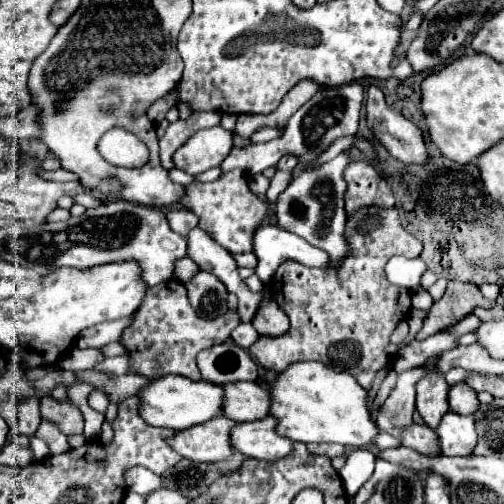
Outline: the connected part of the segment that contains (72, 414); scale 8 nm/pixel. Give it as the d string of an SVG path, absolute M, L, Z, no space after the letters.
M46 394L42 396L40 412L42 412L42 418L56 422L64 434L82 434L84 416L70 398L56 400L54 396Z

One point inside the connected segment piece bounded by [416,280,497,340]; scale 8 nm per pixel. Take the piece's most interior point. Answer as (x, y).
(460, 299)

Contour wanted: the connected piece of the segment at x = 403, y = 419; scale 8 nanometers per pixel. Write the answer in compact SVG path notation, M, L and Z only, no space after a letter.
M418 366L412 370L406 370L400 374L396 388L388 396L388 400L382 404L382 412L378 414L376 422L380 432L388 432L396 438L400 438L402 430L408 428L412 414L414 414L414 398L416 398L416 384L422 376L426 376L426 368Z

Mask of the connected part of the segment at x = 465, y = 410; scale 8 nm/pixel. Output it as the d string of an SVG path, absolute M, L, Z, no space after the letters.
M466 382L450 386L448 404L450 404L450 410L454 410L456 414L474 414L480 408L480 400L476 392Z

